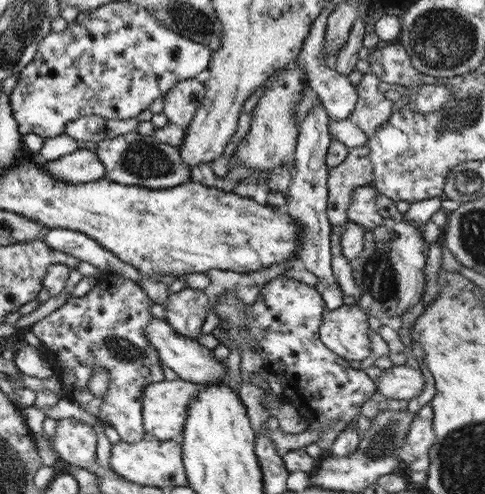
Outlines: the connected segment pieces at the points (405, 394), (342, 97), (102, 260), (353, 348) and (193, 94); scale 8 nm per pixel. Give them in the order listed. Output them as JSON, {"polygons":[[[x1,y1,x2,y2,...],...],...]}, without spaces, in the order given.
{"polygons":[[[406,365,393,366,383,370,377,378,376,391,386,399,411,401,421,394,424,378,422,374]],[[330,1,323,7,323,10,315,17,315,20,311,23,309,34,299,54,296,56,296,64,302,68,304,74,306,74,306,80,308,80,308,86,314,91,318,100,322,104,324,111,328,114,328,118,334,121,345,120,348,118,349,113,353,110,354,104,357,100,357,93,355,87,351,85,347,75,340,75,333,68,333,64,322,63,322,50,325,36,325,25,327,15,333,10,333,6]],[[51,228,44,234,42,241,49,248,74,256,79,261,88,262,102,273,111,271,114,275,121,275,133,282,140,282,142,279,135,267,120,261,114,254,80,232]],[[357,304,325,310,318,328,319,340,342,359,363,360,371,354,367,318]],[[200,77,178,80,173,88,160,98,163,103,162,113,167,123,186,128,203,100,204,92]]]}

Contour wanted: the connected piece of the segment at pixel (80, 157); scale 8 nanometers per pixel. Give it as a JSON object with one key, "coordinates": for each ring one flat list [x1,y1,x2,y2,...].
{"coordinates":[[77,149,65,153,59,158,46,161,42,168,55,179,63,183,82,184,101,179,104,166,92,149]]}

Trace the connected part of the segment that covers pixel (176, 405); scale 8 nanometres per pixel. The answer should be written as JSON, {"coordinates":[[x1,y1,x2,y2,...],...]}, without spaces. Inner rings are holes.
{"coordinates":[[180,380,149,384,142,393,142,425,154,440,178,440,187,417,187,405,195,399,197,385]]}

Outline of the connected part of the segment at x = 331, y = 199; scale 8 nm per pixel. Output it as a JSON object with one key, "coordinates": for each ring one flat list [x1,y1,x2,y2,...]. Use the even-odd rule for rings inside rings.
{"coordinates":[[365,144,348,149,348,155,326,172,326,217,331,225,343,225,346,210,355,188,374,181]]}

